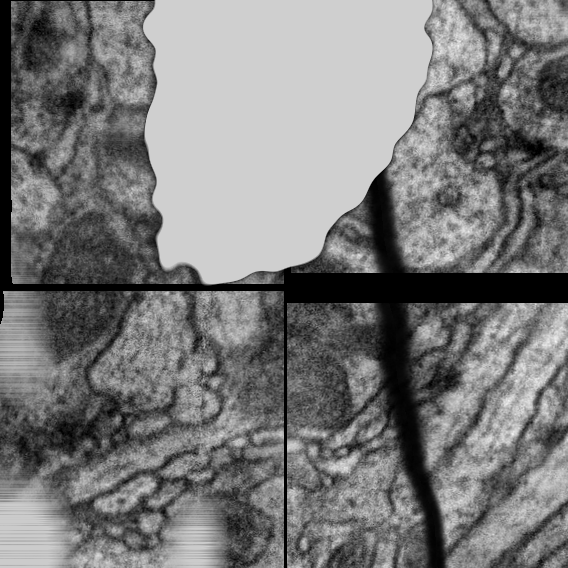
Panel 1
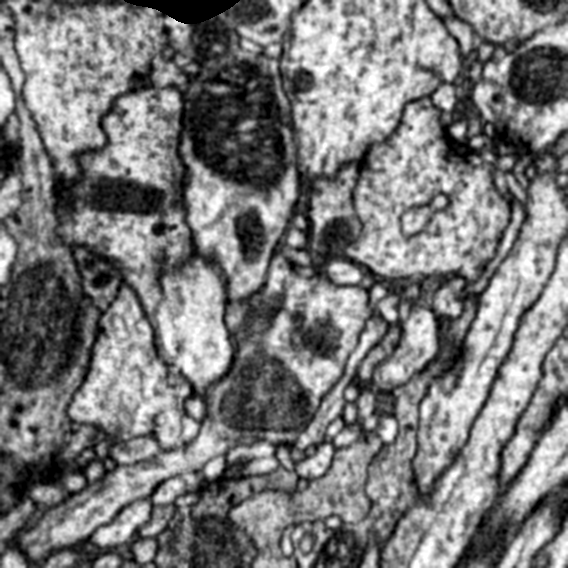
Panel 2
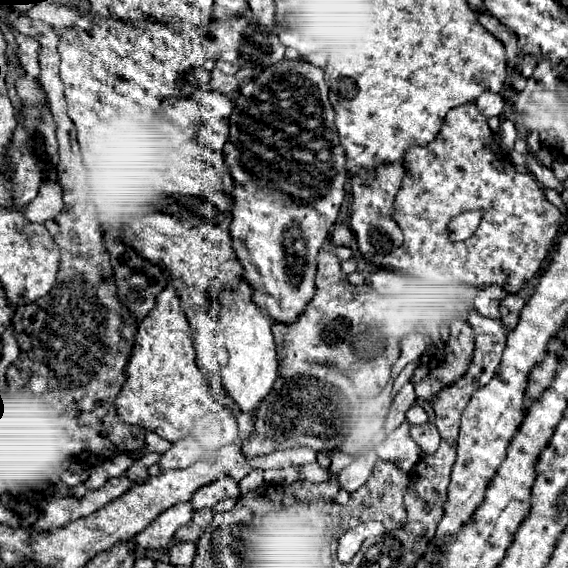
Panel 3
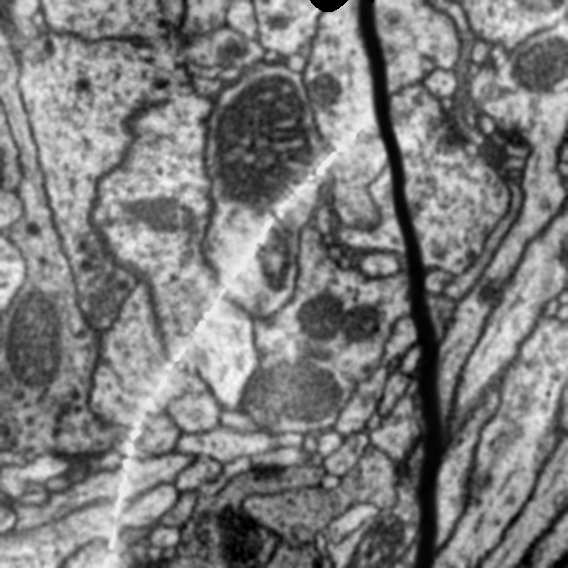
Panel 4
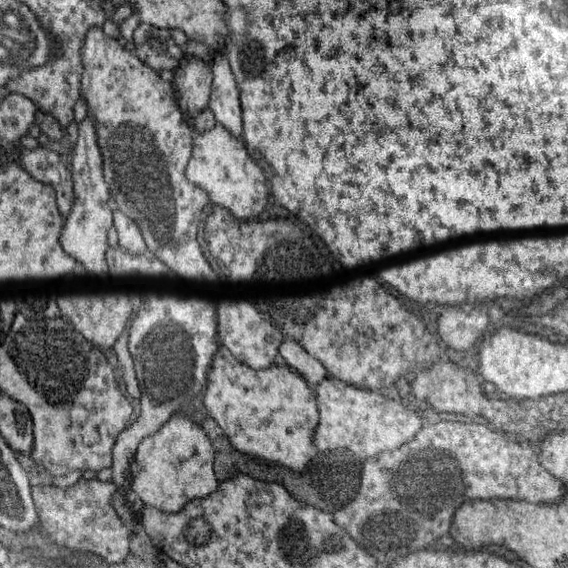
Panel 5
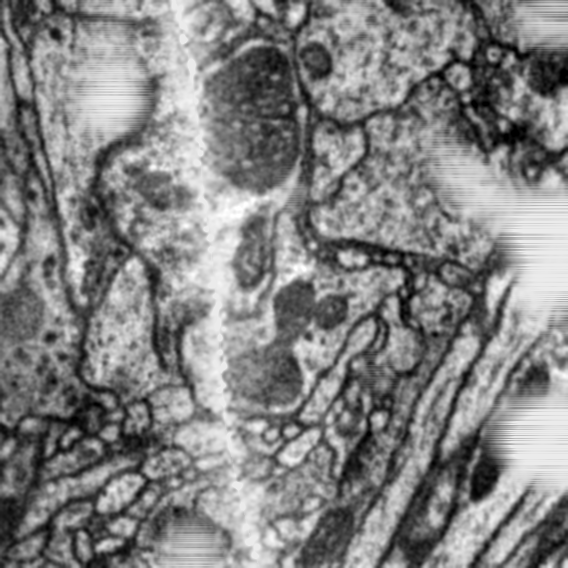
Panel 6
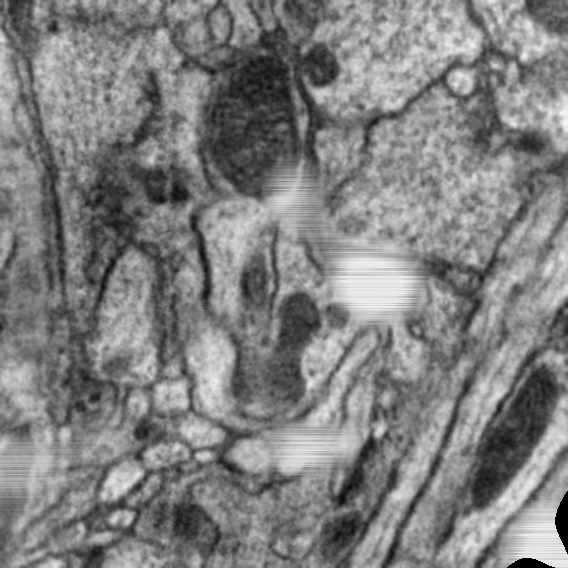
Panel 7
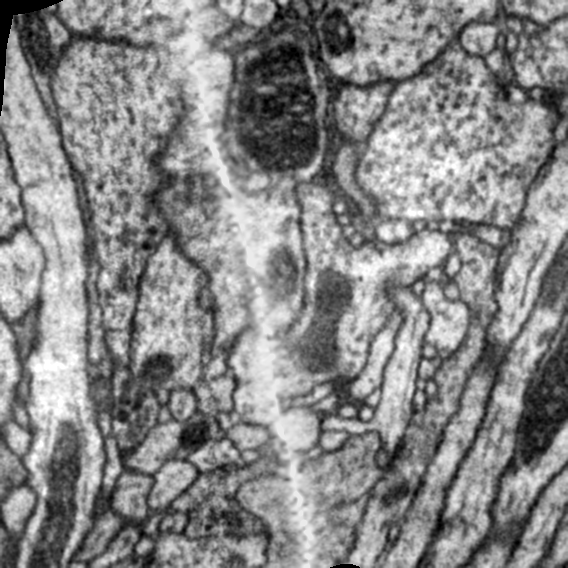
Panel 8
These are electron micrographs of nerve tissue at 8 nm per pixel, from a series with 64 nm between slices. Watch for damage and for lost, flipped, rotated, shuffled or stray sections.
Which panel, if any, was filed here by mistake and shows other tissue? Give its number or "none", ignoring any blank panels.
5

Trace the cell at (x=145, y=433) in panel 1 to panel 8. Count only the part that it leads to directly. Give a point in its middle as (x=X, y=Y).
(x=183, y=404)

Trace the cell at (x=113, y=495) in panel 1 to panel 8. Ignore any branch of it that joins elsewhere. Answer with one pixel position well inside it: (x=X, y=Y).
(x=173, y=479)

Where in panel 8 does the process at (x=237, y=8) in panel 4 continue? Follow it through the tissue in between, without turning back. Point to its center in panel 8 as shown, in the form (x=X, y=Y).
(x=260, y=12)

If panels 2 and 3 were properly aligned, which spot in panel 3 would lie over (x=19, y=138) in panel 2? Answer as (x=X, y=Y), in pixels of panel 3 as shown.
(x=61, y=143)

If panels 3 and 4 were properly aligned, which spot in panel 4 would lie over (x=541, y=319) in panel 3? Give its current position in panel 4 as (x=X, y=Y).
(x=484, y=302)

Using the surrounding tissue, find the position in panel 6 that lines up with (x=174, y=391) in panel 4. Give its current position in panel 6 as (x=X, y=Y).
(x=153, y=385)

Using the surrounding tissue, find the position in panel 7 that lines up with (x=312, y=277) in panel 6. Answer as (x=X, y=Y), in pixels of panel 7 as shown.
(x=313, y=284)

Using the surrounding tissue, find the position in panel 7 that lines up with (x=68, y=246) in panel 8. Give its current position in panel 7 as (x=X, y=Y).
(x=37, y=233)

